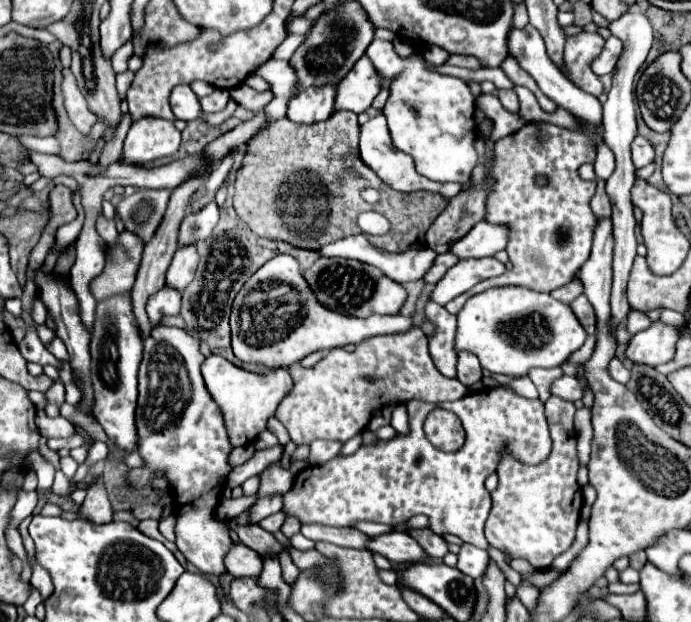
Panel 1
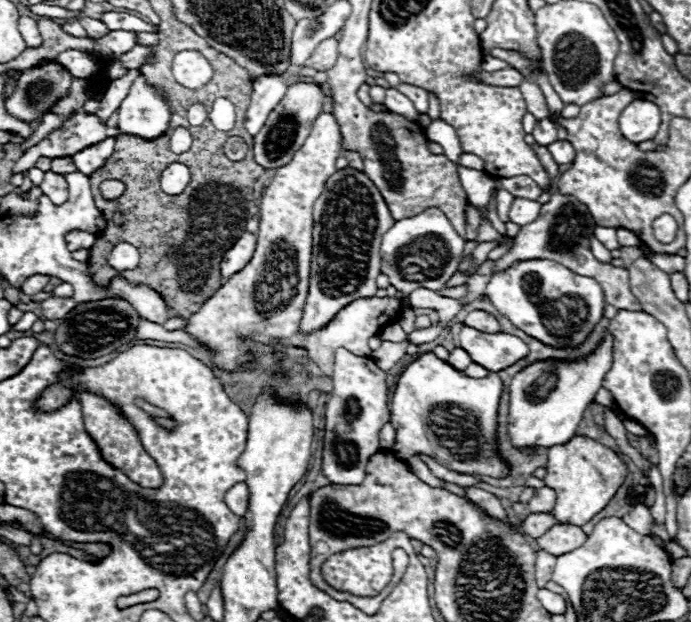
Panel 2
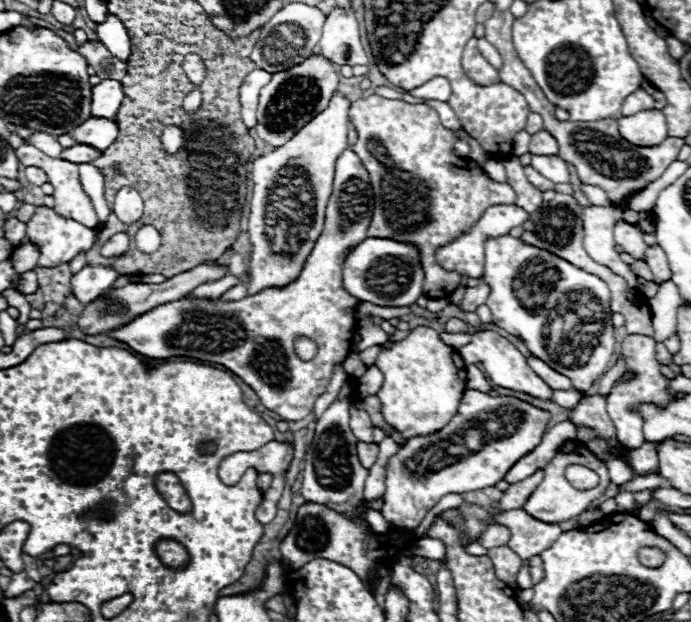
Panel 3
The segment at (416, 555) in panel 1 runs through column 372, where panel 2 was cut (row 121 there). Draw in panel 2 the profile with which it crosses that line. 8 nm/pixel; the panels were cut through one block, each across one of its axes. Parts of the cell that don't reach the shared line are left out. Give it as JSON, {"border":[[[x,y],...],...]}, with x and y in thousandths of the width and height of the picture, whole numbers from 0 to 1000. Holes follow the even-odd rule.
{"border":[[[796,190],[779,193],[776,203],[773,203],[770,219],[776,222],[779,232],[790,232],[793,235],[793,232],[799,232],[805,225],[805,199]]]}

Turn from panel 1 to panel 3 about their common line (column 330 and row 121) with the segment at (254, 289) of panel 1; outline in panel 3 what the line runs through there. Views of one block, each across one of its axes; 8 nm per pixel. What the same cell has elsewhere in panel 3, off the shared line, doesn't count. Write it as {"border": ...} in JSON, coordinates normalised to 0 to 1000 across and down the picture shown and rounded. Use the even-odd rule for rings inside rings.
{"border":[[[486,151],[475,174],[449,193],[425,225],[368,257],[359,354],[359,376],[365,386],[356,453],[359,473],[373,473],[394,460],[414,460],[437,437],[469,363],[486,257],[495,241],[504,238],[504,177],[507,164],[495,151]]]}

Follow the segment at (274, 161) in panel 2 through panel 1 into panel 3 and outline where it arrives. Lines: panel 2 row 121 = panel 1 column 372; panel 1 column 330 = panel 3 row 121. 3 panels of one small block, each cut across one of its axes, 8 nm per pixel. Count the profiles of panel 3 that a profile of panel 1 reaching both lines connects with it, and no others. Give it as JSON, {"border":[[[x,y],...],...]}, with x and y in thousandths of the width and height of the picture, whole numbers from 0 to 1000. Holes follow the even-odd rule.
{"border":[[[449,90],[425,109],[394,119],[394,129],[376,148],[370,199],[373,219],[397,238],[414,232],[414,225],[420,225],[440,199],[446,199],[460,180],[466,180],[475,170],[478,158],[489,141],[489,129],[489,116],[483,113],[480,100],[469,90]]]}

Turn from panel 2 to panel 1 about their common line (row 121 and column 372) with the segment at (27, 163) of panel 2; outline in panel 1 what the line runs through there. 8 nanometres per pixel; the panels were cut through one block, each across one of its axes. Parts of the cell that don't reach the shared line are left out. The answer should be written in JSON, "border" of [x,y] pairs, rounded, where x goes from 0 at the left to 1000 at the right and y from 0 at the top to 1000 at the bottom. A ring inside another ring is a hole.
{"border":[[[524,90],[521,100],[504,116],[504,122],[489,135],[486,158],[483,158],[483,180],[507,177],[507,180],[527,180],[541,154],[550,148],[553,125],[541,113],[538,100]]]}

